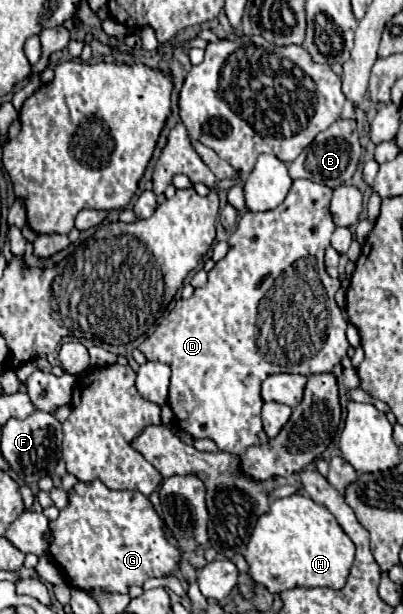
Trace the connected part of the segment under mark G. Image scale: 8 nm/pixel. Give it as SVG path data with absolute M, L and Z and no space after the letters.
M100 479L90 483L80 481L68 491L68 505L60 509L58 519L50 521L50 531L52 541L48 553L62 567L68 583L88 595L94 589L104 593L128 593L130 585L142 585L150 577L168 575L180 569L182 551L172 545L172 533L154 511L150 499L140 491L112 491Z

